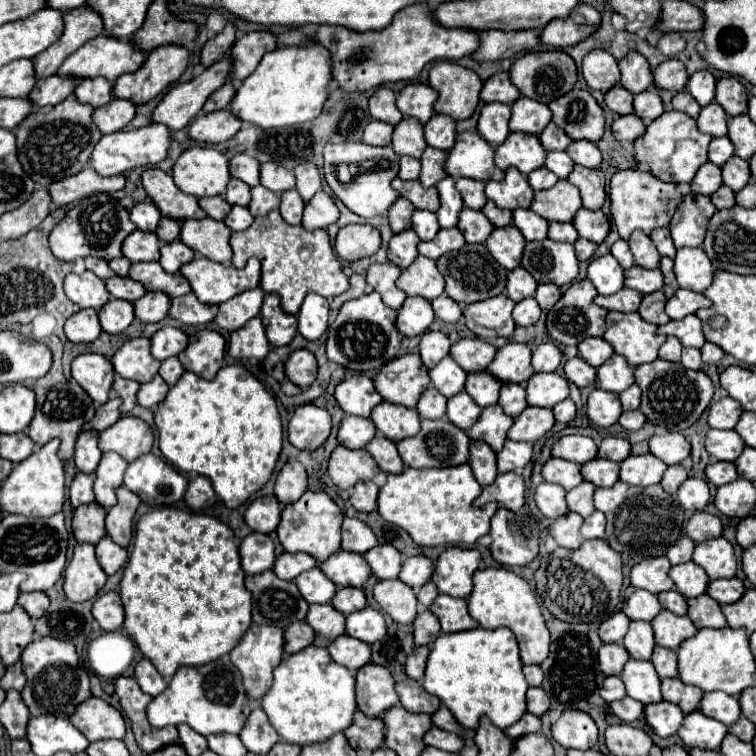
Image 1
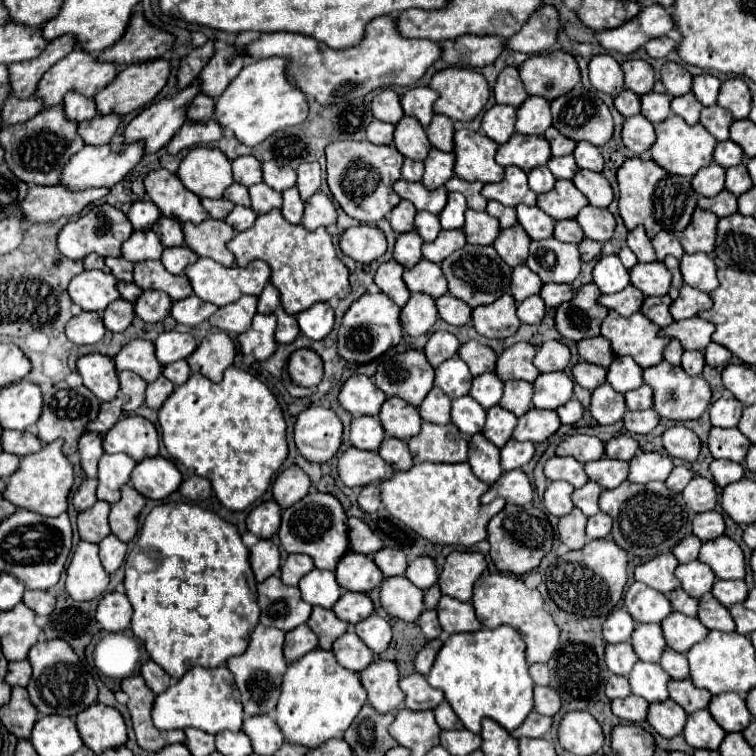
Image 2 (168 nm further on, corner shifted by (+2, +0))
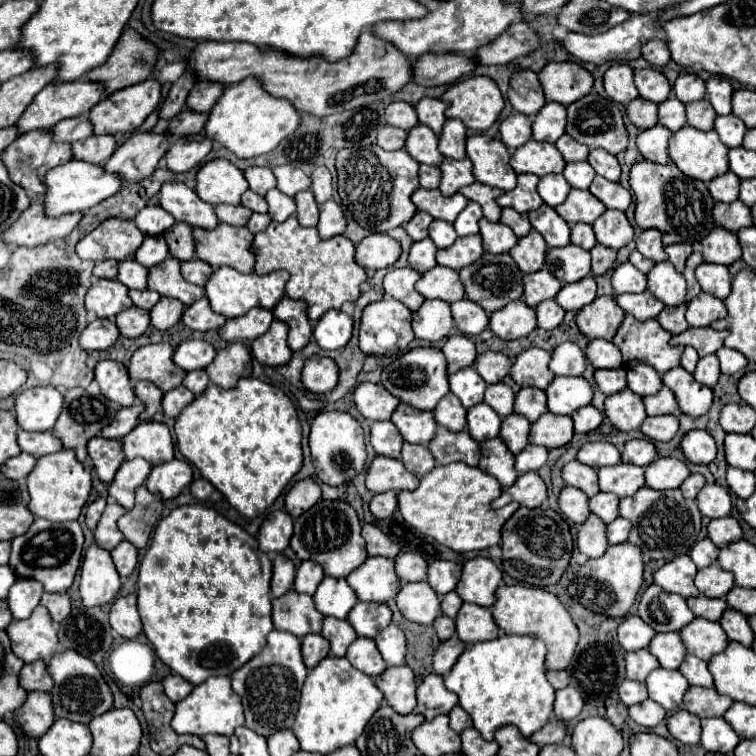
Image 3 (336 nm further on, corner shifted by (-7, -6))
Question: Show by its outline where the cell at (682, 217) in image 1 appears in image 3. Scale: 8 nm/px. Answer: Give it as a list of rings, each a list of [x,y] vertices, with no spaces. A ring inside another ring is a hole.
[[[716,226],[702,242],[700,242],[700,248],[702,248],[702,256],[704,256],[704,262],[718,262],[718,264],[726,264],[730,266],[732,262],[736,262],[740,258],[740,244],[738,244],[738,238]]]

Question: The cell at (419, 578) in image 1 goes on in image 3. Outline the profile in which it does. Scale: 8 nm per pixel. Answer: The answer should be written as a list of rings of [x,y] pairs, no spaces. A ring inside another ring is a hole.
[[[436,560],[428,566],[428,578],[426,582],[432,586],[432,590],[438,596],[444,596],[456,588],[456,582],[460,580],[460,566],[446,560]]]

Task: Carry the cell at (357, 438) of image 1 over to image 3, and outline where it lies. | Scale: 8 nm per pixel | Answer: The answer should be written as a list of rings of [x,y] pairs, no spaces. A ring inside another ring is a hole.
[[[374,422],[370,428],[370,444],[380,456],[400,458],[404,440],[392,422]]]

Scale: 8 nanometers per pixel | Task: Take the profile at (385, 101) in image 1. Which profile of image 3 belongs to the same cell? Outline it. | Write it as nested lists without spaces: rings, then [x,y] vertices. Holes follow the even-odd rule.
[[[406,102],[388,104],[384,116],[386,116],[386,124],[392,124],[392,126],[404,128],[404,130],[410,130],[418,124],[418,116],[416,116],[414,106],[410,106]]]

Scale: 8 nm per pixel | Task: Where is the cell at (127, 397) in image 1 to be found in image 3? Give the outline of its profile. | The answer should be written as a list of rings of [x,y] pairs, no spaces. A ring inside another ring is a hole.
[[[140,380],[134,386],[136,396],[144,402],[144,412],[140,414],[140,420],[150,420],[158,410],[160,410],[160,400],[162,400],[162,390],[154,386],[148,380]]]

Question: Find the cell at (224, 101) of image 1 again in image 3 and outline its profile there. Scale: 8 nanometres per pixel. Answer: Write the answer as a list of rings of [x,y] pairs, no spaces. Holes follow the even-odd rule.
[[[182,110],[178,116],[174,116],[174,120],[170,120],[168,130],[172,130],[174,136],[190,136],[190,134],[200,134],[204,132],[208,114],[202,112],[194,112],[194,110]]]

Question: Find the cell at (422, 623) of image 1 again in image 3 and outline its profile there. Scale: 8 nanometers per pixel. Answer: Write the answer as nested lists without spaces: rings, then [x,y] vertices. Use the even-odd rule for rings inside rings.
[[[438,616],[434,620],[434,630],[436,630],[436,634],[438,634],[440,640],[448,640],[448,638],[452,638],[456,634],[454,620],[448,618],[448,616]]]

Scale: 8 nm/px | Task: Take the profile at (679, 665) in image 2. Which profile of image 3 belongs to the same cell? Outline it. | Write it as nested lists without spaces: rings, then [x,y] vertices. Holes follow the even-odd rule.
[[[686,654],[678,670],[690,682],[690,686],[712,686],[712,674],[708,672],[708,664],[696,656]]]

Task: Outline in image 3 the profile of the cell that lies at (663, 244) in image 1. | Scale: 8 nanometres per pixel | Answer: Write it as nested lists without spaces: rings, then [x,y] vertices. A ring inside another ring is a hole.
[[[672,244],[672,246],[664,246],[664,250],[668,254],[668,260],[674,264],[674,268],[678,272],[682,272],[686,258],[692,254],[692,246],[690,244]]]

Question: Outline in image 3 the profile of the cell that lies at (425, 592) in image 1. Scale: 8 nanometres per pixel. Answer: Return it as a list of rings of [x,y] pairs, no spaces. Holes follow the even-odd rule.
[[[448,592],[448,594],[442,596],[440,606],[442,606],[442,614],[444,614],[444,616],[454,618],[454,616],[458,614],[460,606],[462,606],[462,600],[460,600],[460,596],[458,596],[456,592]]]

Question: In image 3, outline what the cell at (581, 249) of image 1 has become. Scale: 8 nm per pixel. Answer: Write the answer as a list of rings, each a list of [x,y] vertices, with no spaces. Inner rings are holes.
[[[596,244],[592,250],[592,274],[598,276],[598,274],[604,274],[606,270],[614,268],[614,262],[616,262],[616,250],[608,248],[608,246],[602,246],[602,244]]]

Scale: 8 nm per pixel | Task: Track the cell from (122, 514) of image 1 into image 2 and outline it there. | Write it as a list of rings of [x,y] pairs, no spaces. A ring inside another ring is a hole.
[[[125,484],[121,488],[121,500],[111,506],[109,514],[109,526],[111,532],[121,540],[129,542],[135,538],[139,522],[137,516],[145,506],[145,496],[139,494],[131,484]]]

